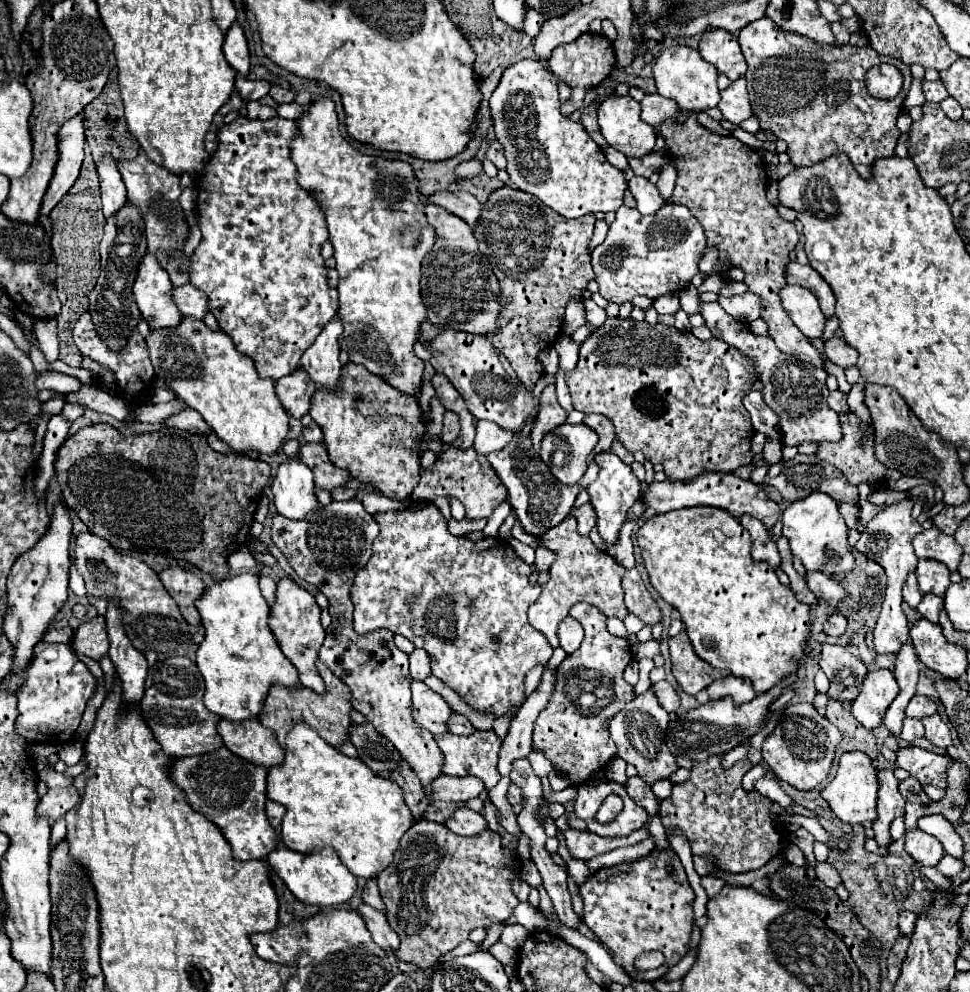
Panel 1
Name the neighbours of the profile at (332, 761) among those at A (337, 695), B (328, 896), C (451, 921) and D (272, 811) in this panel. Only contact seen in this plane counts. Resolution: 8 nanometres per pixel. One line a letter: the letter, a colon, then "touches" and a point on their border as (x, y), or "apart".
A: touches (313, 730)
B: touches (322, 848)
C: touches (395, 849)
D: touches (282, 807)

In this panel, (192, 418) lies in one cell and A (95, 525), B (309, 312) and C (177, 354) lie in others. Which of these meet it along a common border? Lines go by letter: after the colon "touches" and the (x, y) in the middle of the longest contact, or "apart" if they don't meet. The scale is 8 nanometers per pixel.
A: touches (185, 431)
B: apart
C: touches (201, 416)

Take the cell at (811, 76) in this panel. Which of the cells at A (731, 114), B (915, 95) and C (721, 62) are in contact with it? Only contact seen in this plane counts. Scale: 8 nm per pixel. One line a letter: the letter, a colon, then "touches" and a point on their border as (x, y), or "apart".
A: touches (748, 94)
B: touches (907, 92)
C: touches (742, 54)

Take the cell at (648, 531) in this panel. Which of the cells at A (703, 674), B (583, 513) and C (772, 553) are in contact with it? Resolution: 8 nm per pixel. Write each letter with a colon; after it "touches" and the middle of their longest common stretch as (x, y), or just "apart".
A: touches (700, 656)
B: apart
C: touches (750, 548)

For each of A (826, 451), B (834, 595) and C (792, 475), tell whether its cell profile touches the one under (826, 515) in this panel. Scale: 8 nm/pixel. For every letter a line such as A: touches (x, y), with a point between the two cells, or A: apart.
A: apart
B: touches (820, 572)
C: touches (813, 493)

